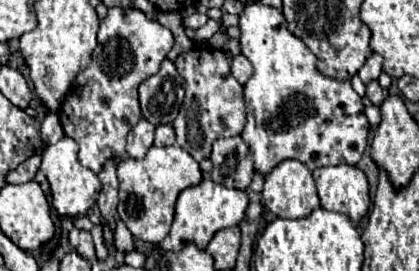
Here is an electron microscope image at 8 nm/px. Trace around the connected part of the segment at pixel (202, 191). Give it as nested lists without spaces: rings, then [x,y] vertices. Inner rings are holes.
[[[205,177],[201,183],[197,183],[193,187],[187,187],[179,193],[177,205],[175,205],[173,227],[171,227],[167,239],[163,239],[159,243],[159,247],[177,251],[177,249],[181,249],[183,243],[193,241],[197,247],[205,249],[207,243],[211,241],[211,237],[215,235],[215,231],[241,223],[241,219],[245,217],[247,205],[249,205],[249,197],[247,197],[245,191],[229,189],[225,185],[215,183],[211,177]]]

